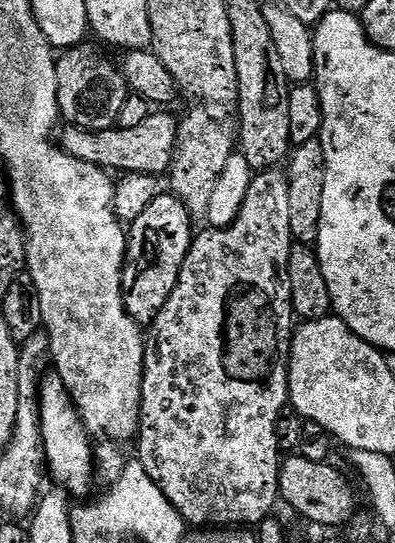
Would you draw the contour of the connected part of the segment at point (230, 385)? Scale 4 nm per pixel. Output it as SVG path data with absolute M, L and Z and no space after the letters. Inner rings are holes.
M272 170L265 172L256 172L251 176L251 185L246 185L243 198L243 205L240 207L240 212L227 227L208 227L208 232L203 232L194 237L191 241L191 248L187 252L185 262L181 266L181 274L177 278L177 286L173 290L173 294L169 294L169 298L165 302L163 309L156 314L153 327L149 332L149 347L147 350L147 358L143 362L143 411L139 421L139 435L137 437L137 445L139 444L139 452L137 459L144 464L144 469L149 478L155 480L159 484L161 490L165 494L165 498L172 503L183 516L188 525L191 526L259 526L262 522L270 517L275 512L275 503L280 503L281 497L279 494L279 470L281 467L281 451L278 446L278 422L285 415L285 409L289 404L287 394L287 366L289 363L288 357L285 355L285 344L279 341L279 331L287 324L287 319L292 319L293 312L291 309L291 294L289 280L289 258L290 250L293 245L293 239L290 230L290 212L289 212L289 188L288 173L283 170Z

